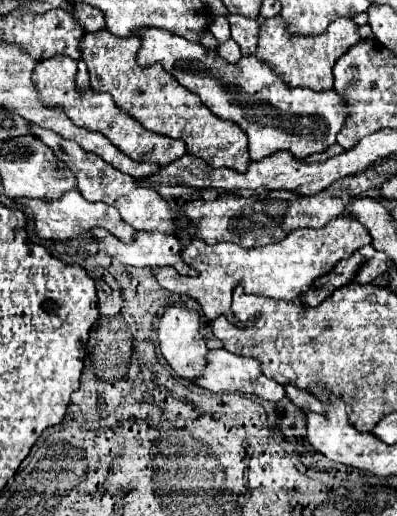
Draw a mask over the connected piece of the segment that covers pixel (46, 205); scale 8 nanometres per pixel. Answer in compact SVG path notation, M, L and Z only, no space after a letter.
M71 190L69 194L65 194L65 198L59 198L57 202L41 202L41 200L29 200L29 198L21 198L17 202L31 208L33 218L35 218L35 234L43 240L69 240L69 238L77 238L85 232L91 232L93 228L107 228L117 238L123 238L123 242L133 240L133 234L135 234L135 228L129 226L127 222L123 222L117 208L113 208L109 204L99 204L99 202L95 202L95 204L85 202L85 198L79 194L79 190Z

